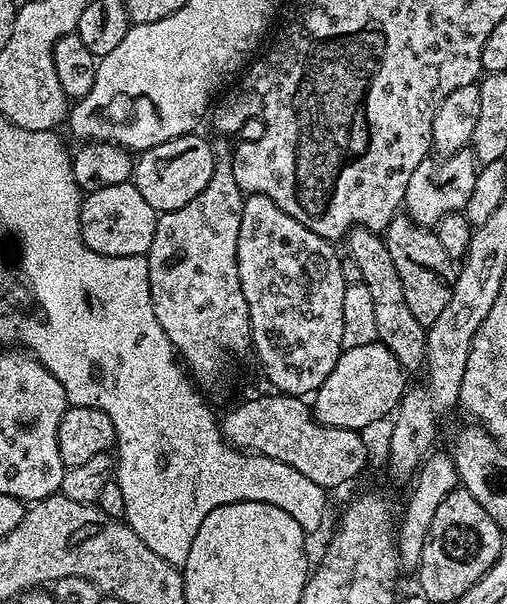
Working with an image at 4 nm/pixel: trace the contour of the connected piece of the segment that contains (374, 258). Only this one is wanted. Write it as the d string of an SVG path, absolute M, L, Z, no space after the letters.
M352 228L345 237L346 251L357 262L363 275L362 284L369 286L373 297L373 311L377 321L378 343L384 344L401 362L404 372L414 374L424 367L427 359L427 328L413 318L408 303L405 302L405 290L401 290L401 278L397 278L397 266L389 258L387 241L380 233L370 232L368 228Z

